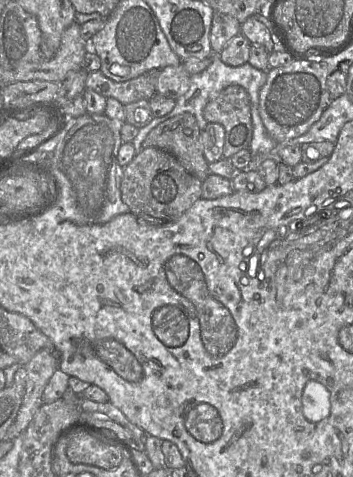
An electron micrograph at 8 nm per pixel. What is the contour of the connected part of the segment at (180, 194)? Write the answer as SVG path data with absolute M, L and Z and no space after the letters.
M142 148L123 168L121 198L138 218L174 222L202 195L202 182L188 173L178 160L157 148Z

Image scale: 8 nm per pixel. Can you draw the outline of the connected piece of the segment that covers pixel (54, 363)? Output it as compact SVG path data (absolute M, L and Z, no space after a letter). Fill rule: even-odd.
M54 347L37 352L24 365L27 372L24 397L14 423L10 426L4 440L13 441L23 433L32 418L42 406L42 395L50 378L59 368L60 356Z

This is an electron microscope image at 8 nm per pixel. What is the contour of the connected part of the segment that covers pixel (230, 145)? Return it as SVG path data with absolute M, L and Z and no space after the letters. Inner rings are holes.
M230 85L204 108L207 122L224 127L225 142L223 158L230 159L237 152L249 149L252 140L250 99L247 91L239 85Z

